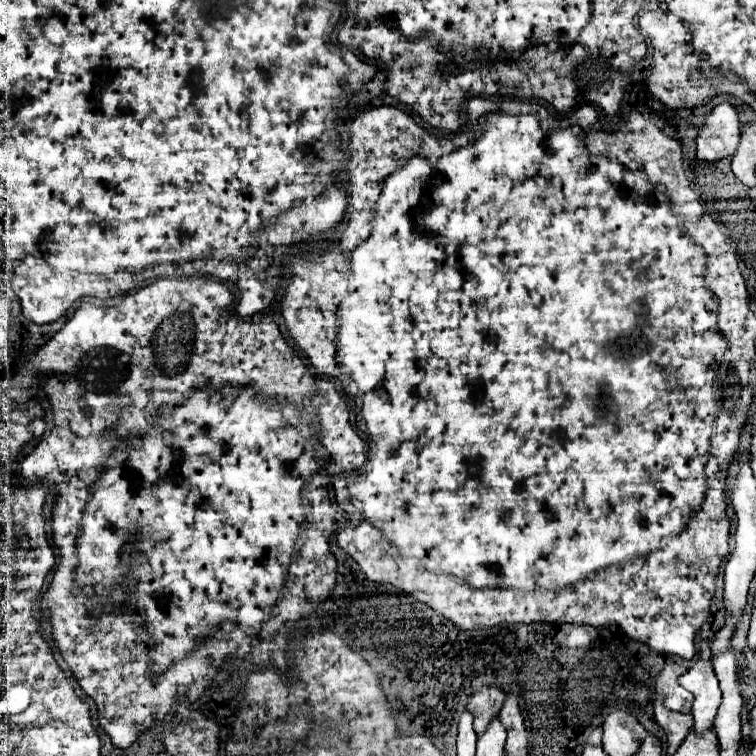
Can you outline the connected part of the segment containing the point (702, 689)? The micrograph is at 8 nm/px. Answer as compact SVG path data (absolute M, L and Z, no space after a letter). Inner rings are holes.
M700 640L700 656L696 656L692 668L678 678L680 686L694 694L694 728L696 732L704 732L712 726L716 710L722 702L722 692L718 688L718 680L712 670L712 652L710 640Z

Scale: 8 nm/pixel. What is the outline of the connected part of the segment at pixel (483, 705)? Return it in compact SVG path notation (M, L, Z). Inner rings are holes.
M494 684L482 686L482 688L478 688L478 692L474 692L470 696L468 710L474 714L474 730L478 734L482 734L486 730L488 722L498 716L504 698L506 698L506 694Z

